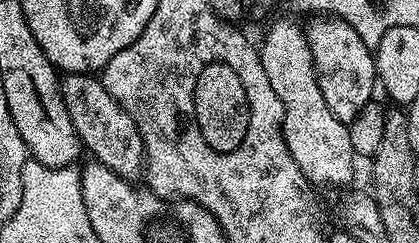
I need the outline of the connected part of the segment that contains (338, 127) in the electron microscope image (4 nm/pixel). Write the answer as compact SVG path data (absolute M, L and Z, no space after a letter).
M278 21L266 33L266 42L260 45L264 71L272 91L280 95L284 107L282 134L288 143L296 167L305 175L311 186L346 185L354 177L356 156L349 138L347 122L336 119L320 95L318 73L314 69L314 60L306 30L294 21Z

